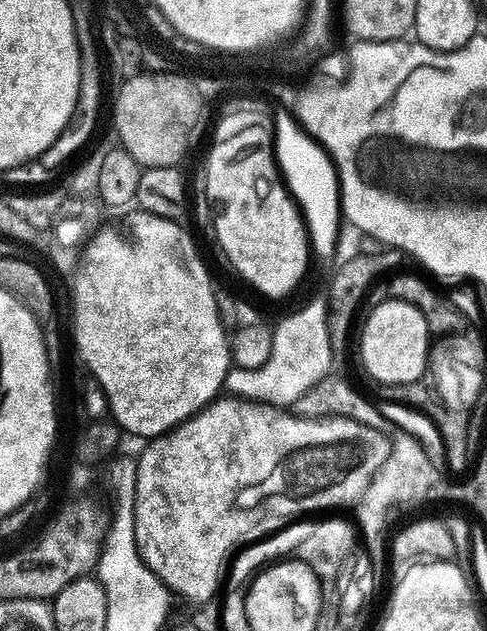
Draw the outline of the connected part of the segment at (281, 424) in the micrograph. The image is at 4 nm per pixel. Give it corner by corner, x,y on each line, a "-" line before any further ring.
234,396
216,397
215,401
204,406
192,418
180,422
178,426
168,430
166,434
160,434
158,438
150,439
144,446
147,447
144,448
143,455
138,455
136,464
134,514
137,552
140,554
143,564
160,578
172,595
180,594
181,597
188,598
193,602
192,604
205,603
220,593
232,558
244,546
250,546
252,542
258,542
274,535
275,531
283,529
284,526
302,519
304,516
314,515
311,514
314,510
331,512
339,508
342,502
351,502
352,498
356,498
356,495
359,495
363,490
368,475
383,460
384,451
387,450
383,438
380,438
373,428
369,428
365,424
357,424
357,420
317,423
312,419
303,422
290,409
266,406
264,402
251,402
247,398

